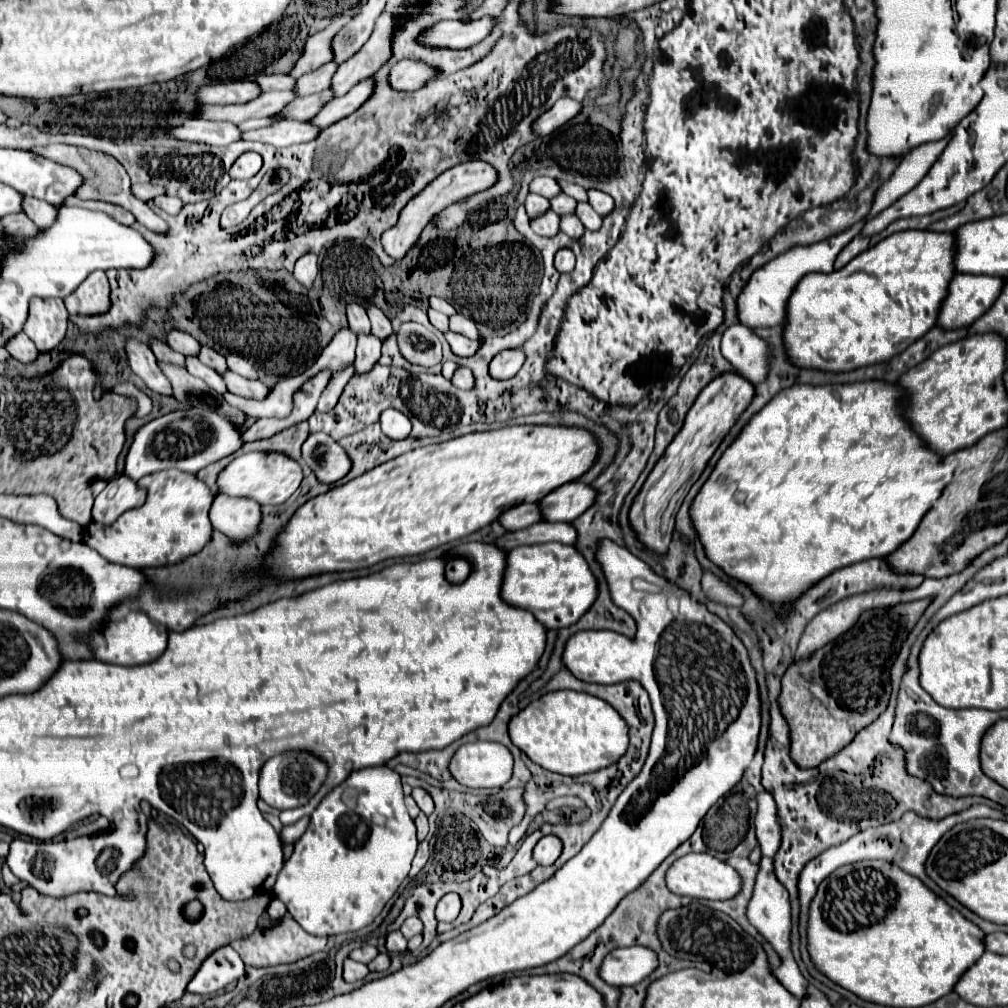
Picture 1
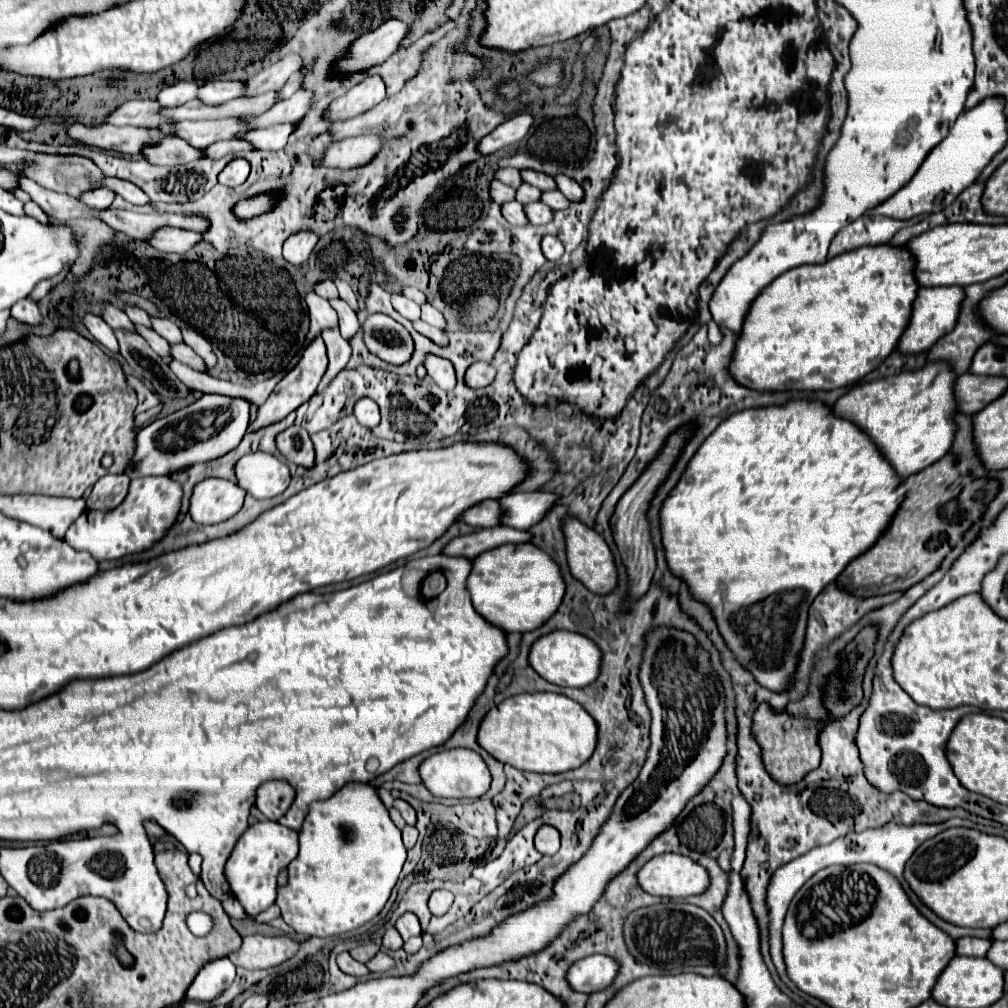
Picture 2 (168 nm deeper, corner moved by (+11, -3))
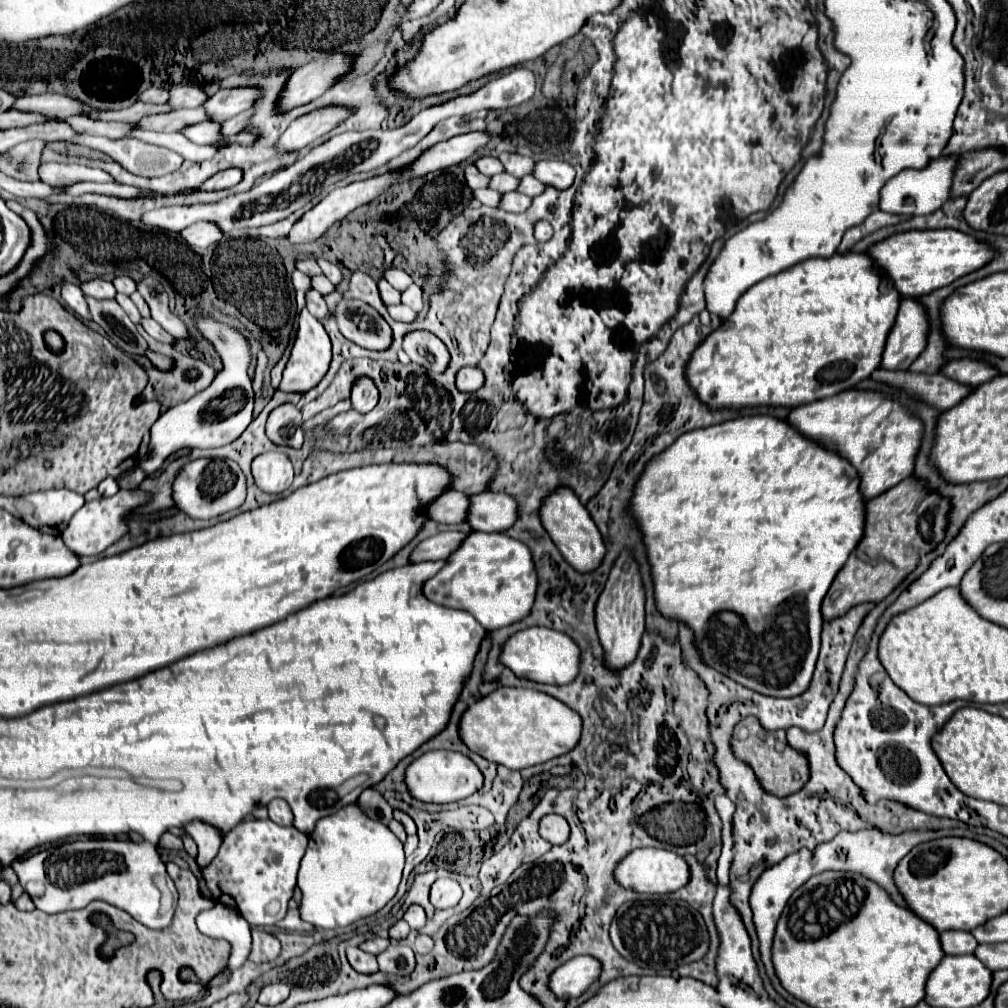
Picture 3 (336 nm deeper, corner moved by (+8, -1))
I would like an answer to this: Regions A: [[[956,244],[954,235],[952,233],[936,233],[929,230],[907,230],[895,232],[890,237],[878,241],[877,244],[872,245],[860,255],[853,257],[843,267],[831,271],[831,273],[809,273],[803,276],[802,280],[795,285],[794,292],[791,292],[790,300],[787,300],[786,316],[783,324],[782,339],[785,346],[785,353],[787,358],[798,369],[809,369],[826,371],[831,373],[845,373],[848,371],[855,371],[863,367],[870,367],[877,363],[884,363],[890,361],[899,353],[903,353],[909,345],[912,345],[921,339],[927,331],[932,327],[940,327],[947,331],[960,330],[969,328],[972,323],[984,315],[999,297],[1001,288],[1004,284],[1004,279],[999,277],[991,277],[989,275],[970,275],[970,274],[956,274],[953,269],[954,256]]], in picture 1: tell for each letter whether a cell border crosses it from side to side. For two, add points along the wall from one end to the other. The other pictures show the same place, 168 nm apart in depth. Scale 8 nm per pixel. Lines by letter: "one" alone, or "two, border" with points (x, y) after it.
A: two, border (955, 273), (948, 282), (946, 294), (940, 303), (936, 314), (936, 325)

